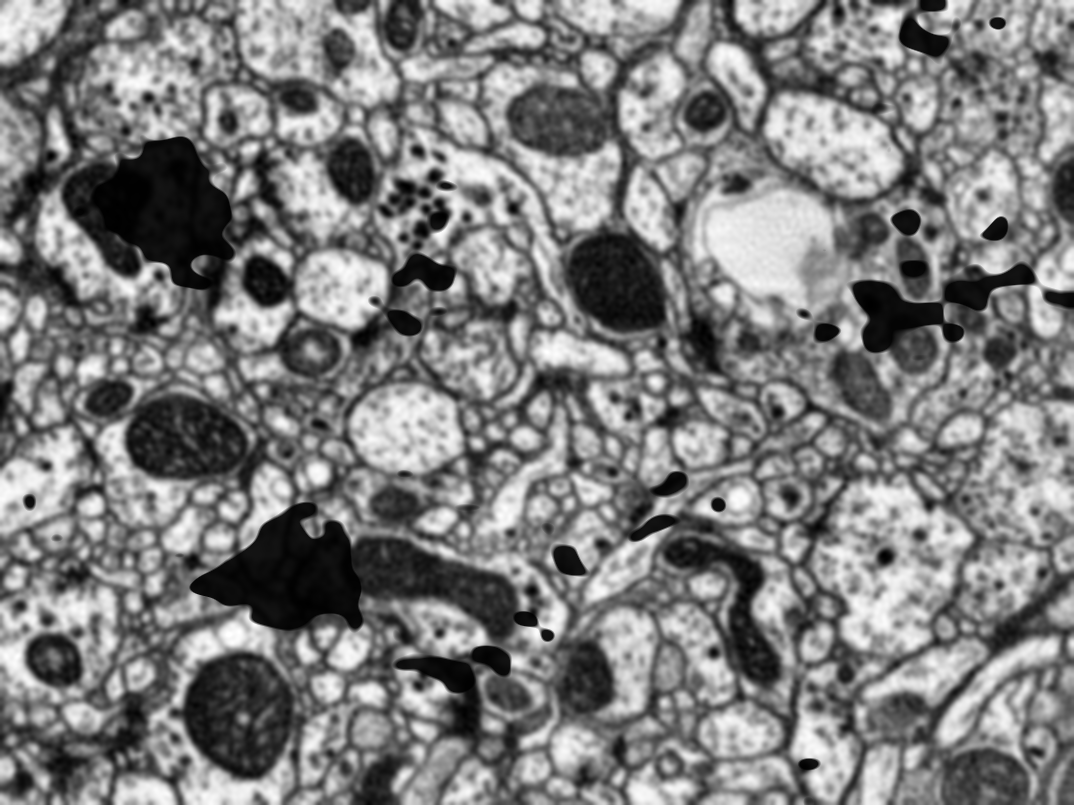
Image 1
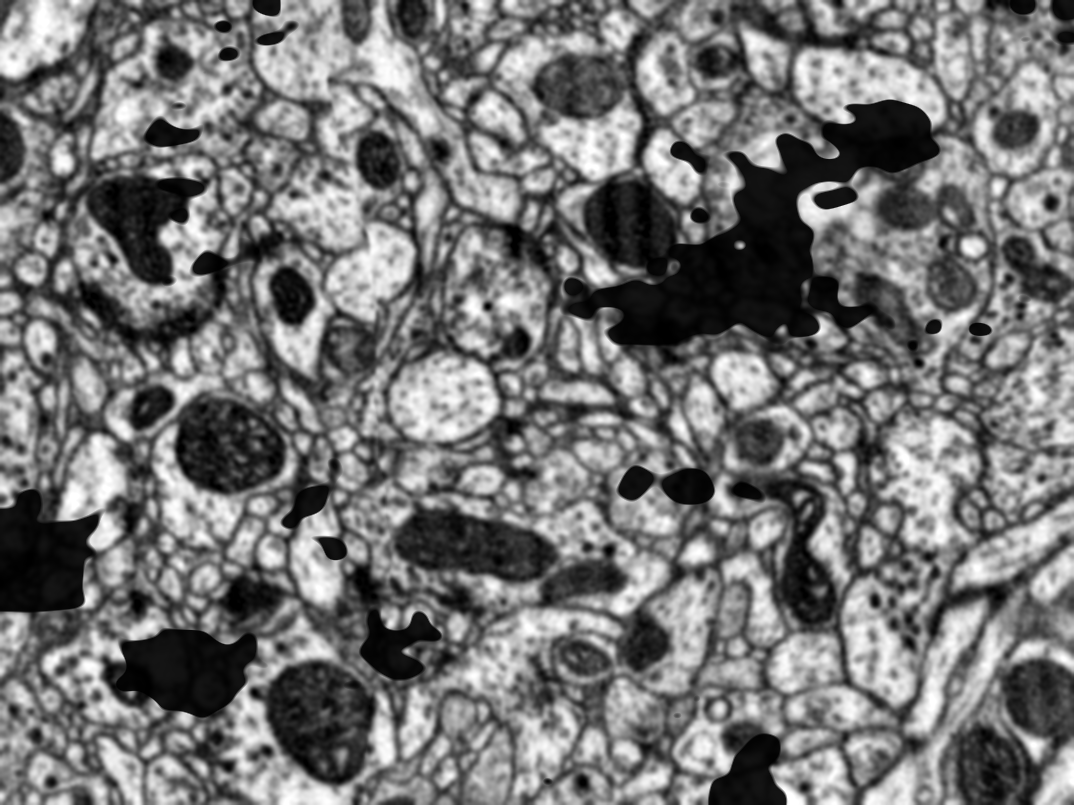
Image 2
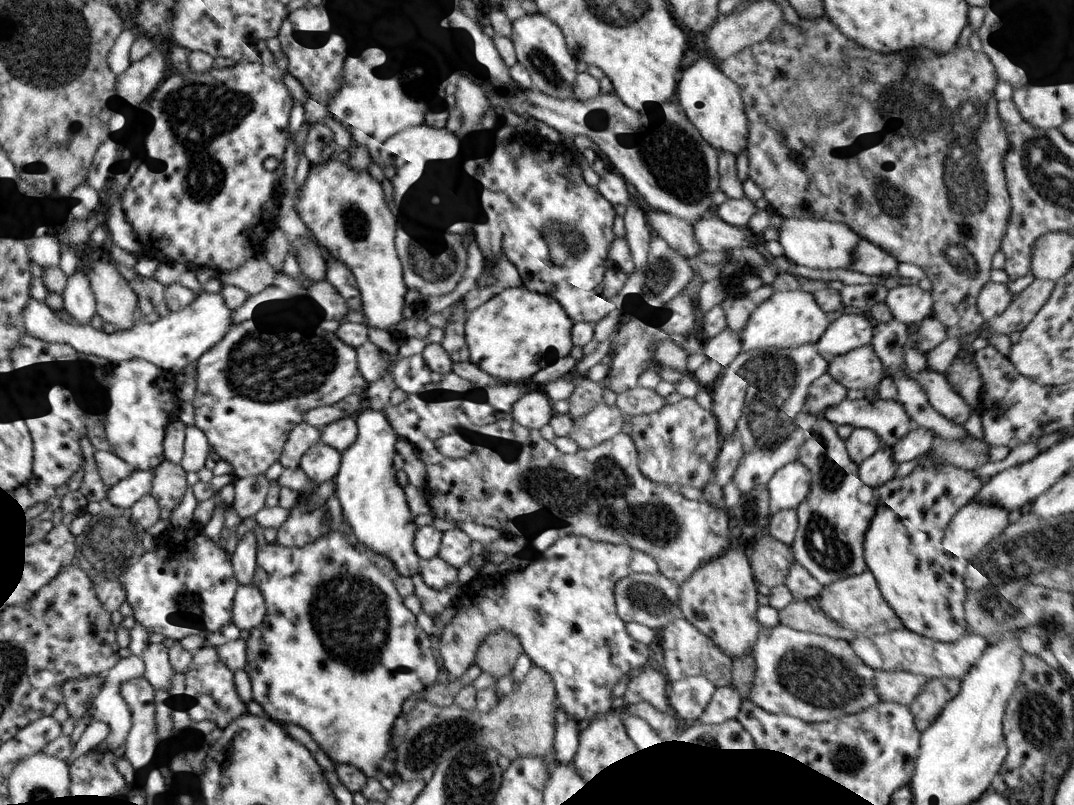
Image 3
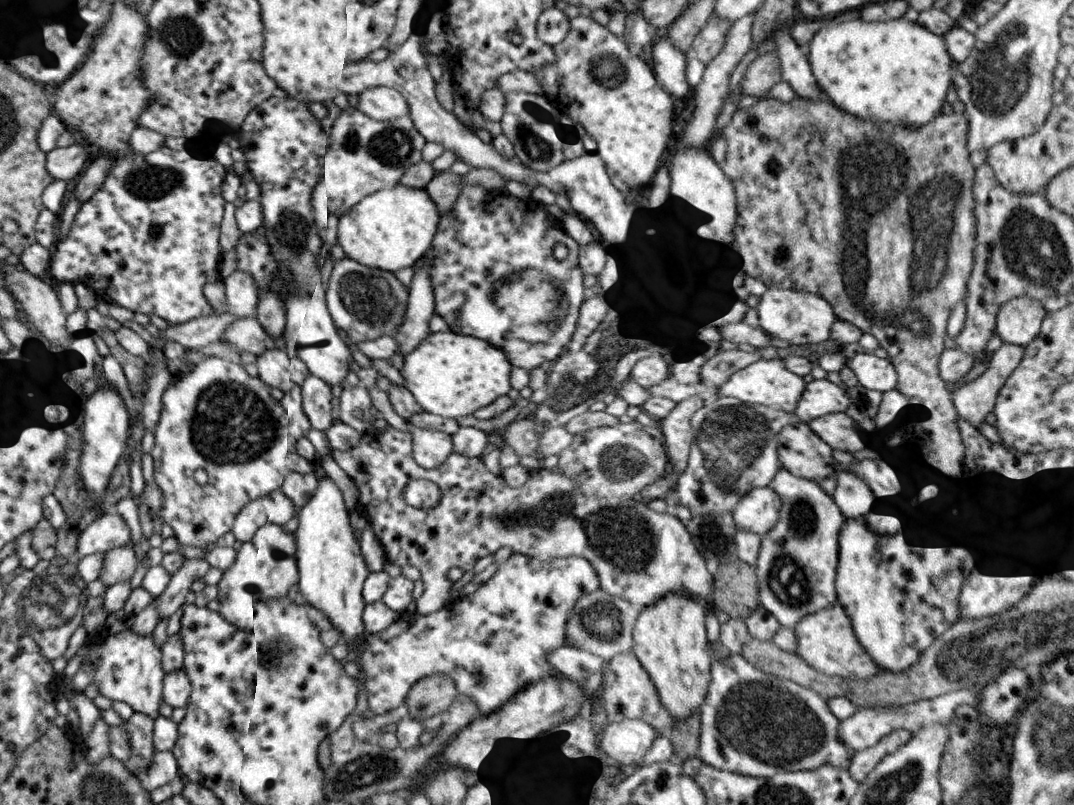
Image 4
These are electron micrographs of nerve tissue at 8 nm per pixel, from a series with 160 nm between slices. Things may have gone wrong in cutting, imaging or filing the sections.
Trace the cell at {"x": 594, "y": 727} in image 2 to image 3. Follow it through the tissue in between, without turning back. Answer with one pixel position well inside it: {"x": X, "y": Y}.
{"x": 651, "y": 687}

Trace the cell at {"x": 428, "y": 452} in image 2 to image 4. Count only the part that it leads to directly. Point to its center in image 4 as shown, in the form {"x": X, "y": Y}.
{"x": 431, "y": 448}

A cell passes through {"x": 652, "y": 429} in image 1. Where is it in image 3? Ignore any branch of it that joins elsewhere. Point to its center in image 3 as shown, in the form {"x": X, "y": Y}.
{"x": 720, "y": 352}

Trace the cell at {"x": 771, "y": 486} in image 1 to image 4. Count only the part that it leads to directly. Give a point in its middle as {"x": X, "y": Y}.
{"x": 842, "y": 433}

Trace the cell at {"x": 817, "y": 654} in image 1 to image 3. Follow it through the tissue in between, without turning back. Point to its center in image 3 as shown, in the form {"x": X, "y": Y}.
{"x": 880, "y": 468}

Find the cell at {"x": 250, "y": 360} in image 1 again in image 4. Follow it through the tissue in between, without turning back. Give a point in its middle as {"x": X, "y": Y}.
{"x": 365, "y": 303}

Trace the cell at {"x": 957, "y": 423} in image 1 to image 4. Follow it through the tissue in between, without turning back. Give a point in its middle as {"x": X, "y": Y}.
{"x": 1019, "y": 323}

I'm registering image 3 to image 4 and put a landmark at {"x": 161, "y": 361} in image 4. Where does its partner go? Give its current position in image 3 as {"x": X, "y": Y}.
{"x": 208, "y": 318}

